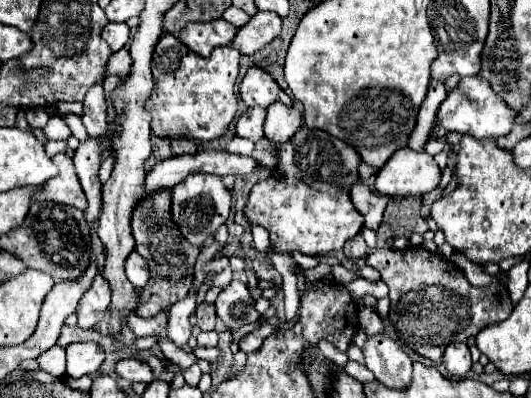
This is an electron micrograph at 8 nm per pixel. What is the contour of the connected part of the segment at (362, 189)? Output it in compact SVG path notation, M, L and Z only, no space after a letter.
M357 182L351 188L351 202L365 216L365 228L371 228L371 230L379 228L387 200L389 198L373 192L371 186L367 186L363 182Z

